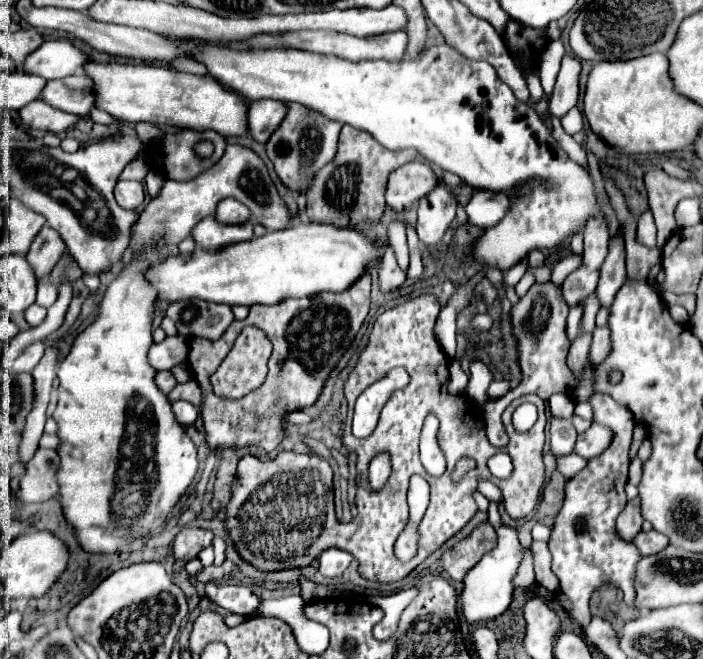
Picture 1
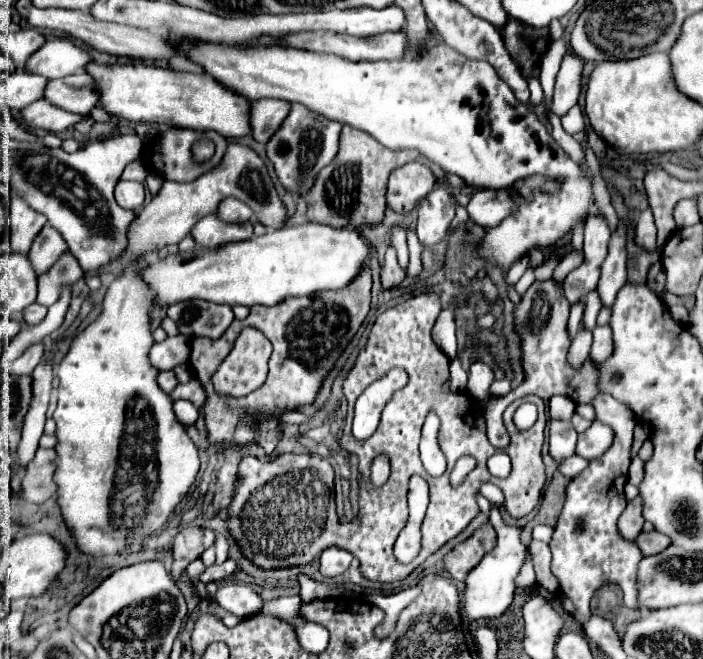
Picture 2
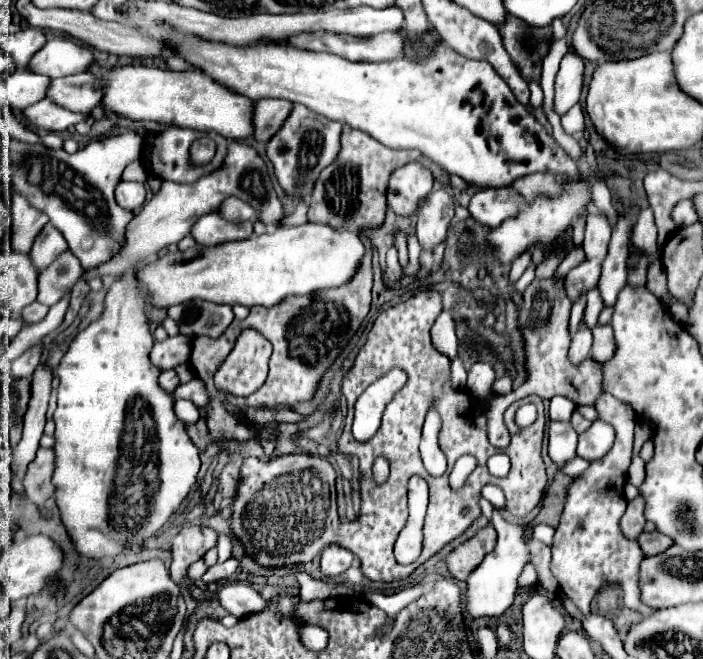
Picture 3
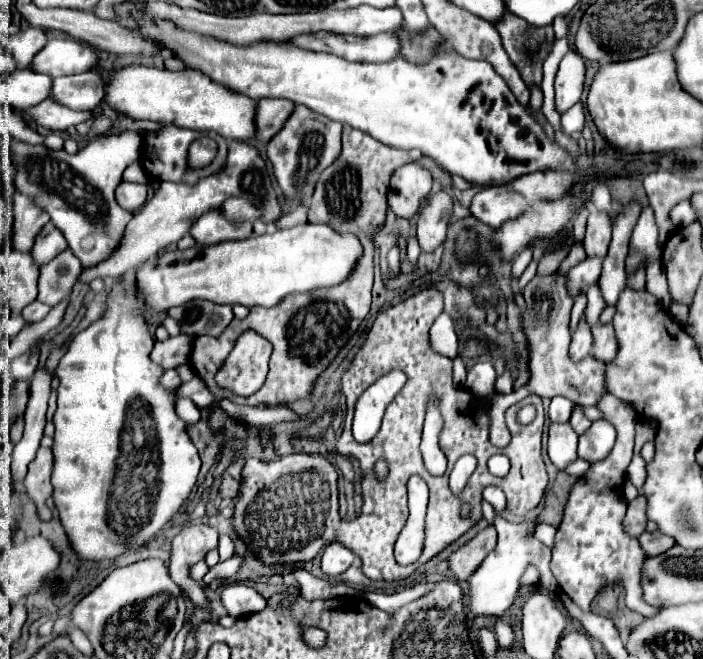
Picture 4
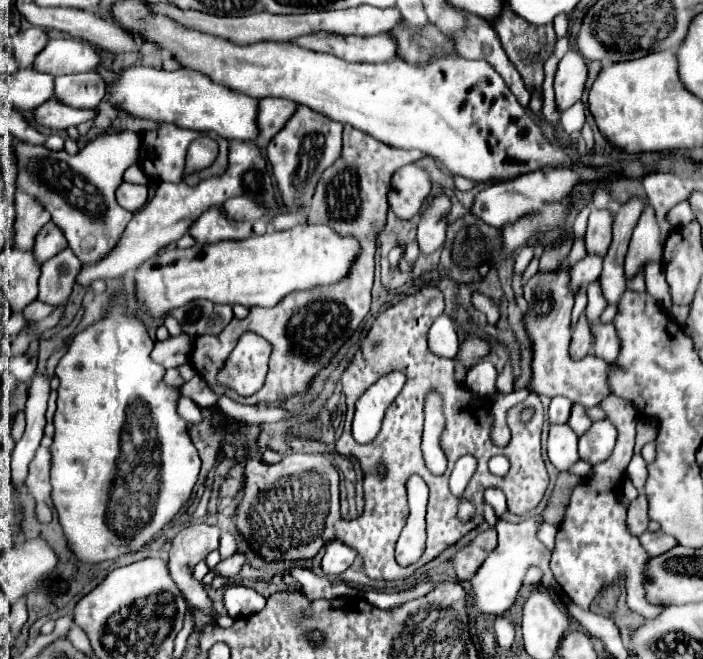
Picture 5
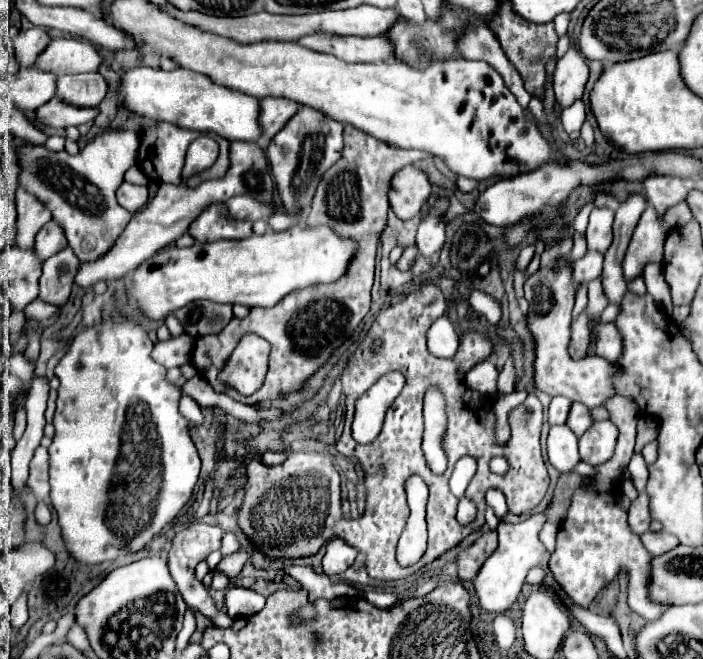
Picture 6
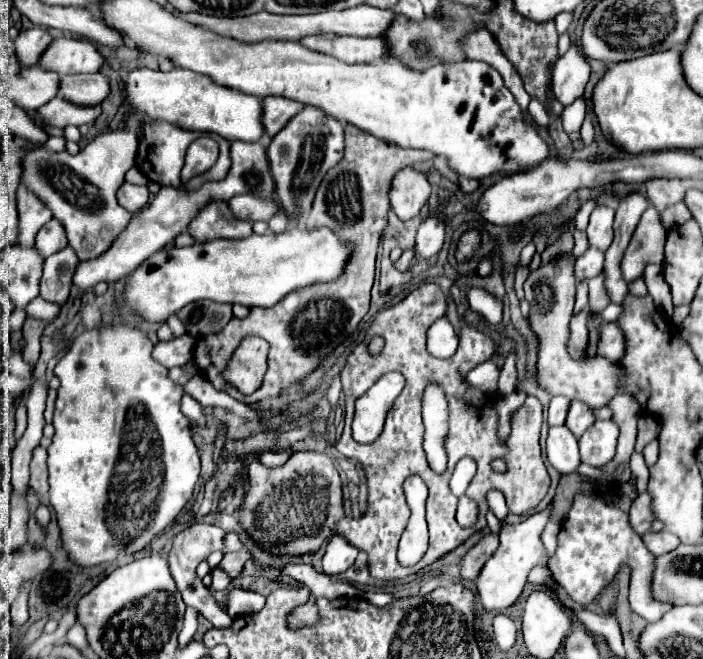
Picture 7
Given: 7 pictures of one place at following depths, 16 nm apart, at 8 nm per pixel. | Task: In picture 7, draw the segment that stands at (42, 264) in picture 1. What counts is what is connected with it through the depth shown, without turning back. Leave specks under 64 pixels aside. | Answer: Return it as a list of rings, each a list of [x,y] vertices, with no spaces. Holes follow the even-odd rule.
[[[50,220],[36,234],[36,250],[40,252],[40,256],[44,256],[44,260],[66,246],[68,246],[66,234],[64,234],[64,228],[58,224],[58,220]]]

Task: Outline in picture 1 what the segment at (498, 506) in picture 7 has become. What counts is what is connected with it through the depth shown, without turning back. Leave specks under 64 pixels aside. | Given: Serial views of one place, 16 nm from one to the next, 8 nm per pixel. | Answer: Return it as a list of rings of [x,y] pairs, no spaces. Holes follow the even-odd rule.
[[[478,480],[478,490],[480,490],[488,500],[502,502],[502,494],[500,494],[500,490],[498,490],[492,482],[488,482],[488,480]]]

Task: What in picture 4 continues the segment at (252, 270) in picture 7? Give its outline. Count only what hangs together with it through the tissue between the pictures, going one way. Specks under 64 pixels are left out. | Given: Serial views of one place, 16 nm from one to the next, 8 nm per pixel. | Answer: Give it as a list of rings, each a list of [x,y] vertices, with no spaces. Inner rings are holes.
[[[300,224],[294,228],[284,228],[284,230],[270,230],[262,236],[250,236],[246,240],[236,240],[236,242],[220,242],[214,246],[200,246],[196,244],[194,248],[188,250],[176,250],[176,252],[164,252],[160,256],[148,258],[138,270],[136,270],[136,280],[140,284],[142,296],[146,304],[156,310],[168,310],[174,304],[184,304],[188,300],[210,300],[214,304],[242,304],[242,306],[276,306],[280,300],[284,300],[288,294],[306,294],[318,288],[330,288],[338,286],[344,280],[348,280],[356,266],[358,260],[362,258],[364,248],[358,236],[348,234],[348,232],[336,232],[334,228],[326,224]]]

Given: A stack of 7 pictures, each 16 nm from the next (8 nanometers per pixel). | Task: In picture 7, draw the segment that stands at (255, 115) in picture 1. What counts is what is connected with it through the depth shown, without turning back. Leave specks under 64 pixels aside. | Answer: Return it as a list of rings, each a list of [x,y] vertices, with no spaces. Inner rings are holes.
[[[268,96],[262,100],[262,126],[264,126],[264,140],[276,136],[286,122],[304,108],[302,102],[282,98],[282,96]]]

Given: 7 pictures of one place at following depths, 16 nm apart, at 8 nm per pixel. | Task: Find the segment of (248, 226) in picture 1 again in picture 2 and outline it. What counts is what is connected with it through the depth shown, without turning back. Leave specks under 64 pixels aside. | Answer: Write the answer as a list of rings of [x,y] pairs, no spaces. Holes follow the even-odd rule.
[[[216,214],[206,216],[204,220],[200,220],[200,224],[196,224],[196,228],[192,228],[192,238],[202,248],[220,248],[222,244],[252,238],[252,222],[226,224],[226,222],[220,222]]]

